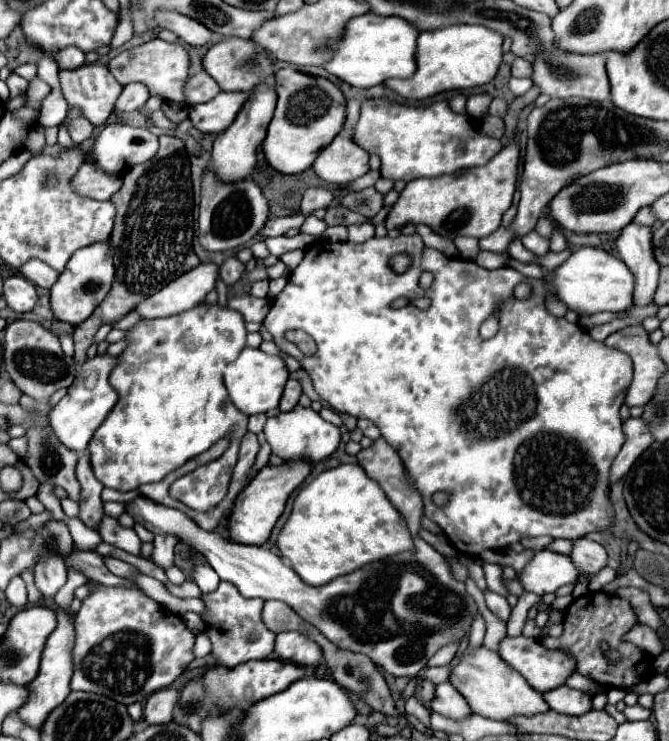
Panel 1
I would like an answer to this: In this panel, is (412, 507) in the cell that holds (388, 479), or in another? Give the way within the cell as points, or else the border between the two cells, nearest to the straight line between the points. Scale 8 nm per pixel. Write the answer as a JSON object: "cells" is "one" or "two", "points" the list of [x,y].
{"cells":"one","points":[[405,491]]}

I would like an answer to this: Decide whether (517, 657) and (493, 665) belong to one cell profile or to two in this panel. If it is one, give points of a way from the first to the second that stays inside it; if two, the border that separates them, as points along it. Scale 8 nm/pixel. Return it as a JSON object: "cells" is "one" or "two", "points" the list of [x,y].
{"cells":"two","points":[[497,652],[536,691],[543,694]]}

